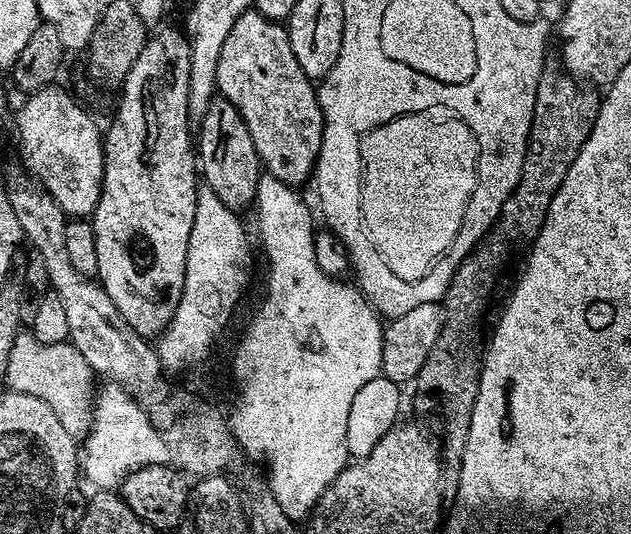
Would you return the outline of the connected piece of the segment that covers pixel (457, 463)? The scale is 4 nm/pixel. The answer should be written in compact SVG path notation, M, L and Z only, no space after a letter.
M547 57L536 88L536 104L520 184L516 184L512 196L504 202L498 223L462 262L456 276L452 276L448 292L442 296L442 331L436 344L432 344L432 352L428 352L428 360L424 360L424 368L420 368L416 387L419 396L430 401L435 416L442 421L440 449L447 499L452 500L458 495L458 473L464 460L464 444L468 444L472 408L478 395L478 376L484 357L483 351L473 342L478 338L482 317L494 294L494 277L506 266L509 246L525 247L533 243L541 232L548 208L560 184L564 184L564 176L568 176L568 168L572 168L576 156L580 156L584 140L588 140L596 124L602 99L603 95L593 85L572 77L557 57Z

